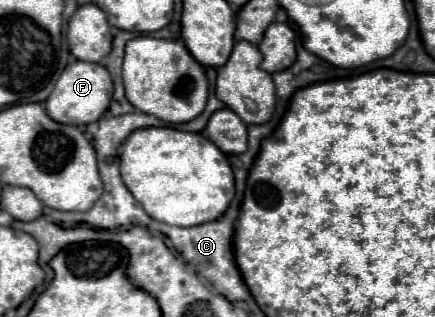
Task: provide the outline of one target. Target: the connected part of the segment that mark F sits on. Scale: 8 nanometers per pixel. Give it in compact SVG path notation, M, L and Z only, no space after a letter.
M74 61L62 71L60 79L56 81L54 91L46 101L46 113L58 123L88 125L98 121L106 113L110 99L112 99L112 77L108 69L102 67L100 63Z

